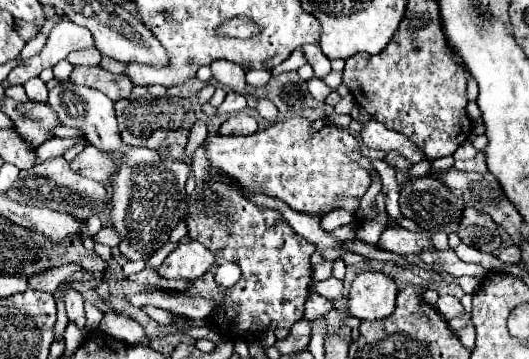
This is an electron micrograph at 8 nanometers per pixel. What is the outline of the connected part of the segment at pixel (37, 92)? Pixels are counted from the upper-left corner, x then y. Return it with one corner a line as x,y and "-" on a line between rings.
41,78
29,80
27,84
23,84
23,88
25,88
29,100
33,100
33,102
47,102
47,86
45,86
45,82

